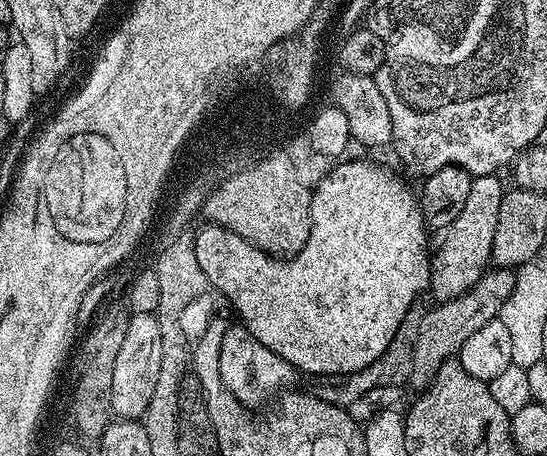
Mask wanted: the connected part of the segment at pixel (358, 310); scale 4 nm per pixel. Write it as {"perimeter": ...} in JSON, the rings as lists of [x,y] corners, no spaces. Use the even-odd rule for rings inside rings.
{"perimeter":[[[368,160],[362,161],[340,161],[331,171],[327,178],[331,182],[347,182],[347,195],[335,190],[332,194],[323,194],[311,203],[311,231],[305,248],[301,248],[290,256],[276,256],[266,254],[262,248],[255,246],[252,242],[245,241],[237,232],[233,232],[224,226],[217,226],[217,240],[215,240],[215,260],[217,270],[213,272],[213,288],[217,288],[220,294],[227,299],[230,309],[239,313],[238,321],[245,329],[255,337],[258,342],[265,344],[269,352],[281,356],[296,371],[304,370],[307,374],[339,374],[338,376],[351,375],[368,368],[382,353],[389,348],[390,341],[397,335],[397,328],[405,320],[407,310],[416,305],[415,297],[431,285],[433,273],[433,258],[427,254],[427,237],[429,231],[423,223],[423,209],[419,206],[416,191],[410,190],[398,177],[394,170],[387,170]]]}

